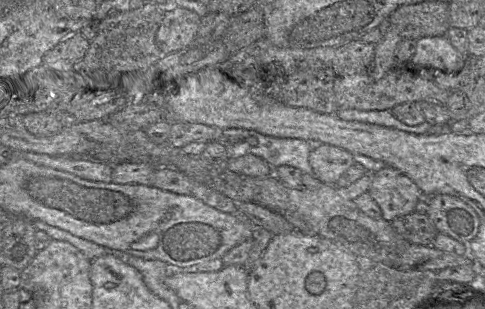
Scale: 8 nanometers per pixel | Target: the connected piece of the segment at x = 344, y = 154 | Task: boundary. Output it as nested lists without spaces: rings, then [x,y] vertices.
[[[322,144],[311,150],[309,163],[313,175],[324,184],[336,185],[341,175],[354,163],[353,154],[336,146]]]

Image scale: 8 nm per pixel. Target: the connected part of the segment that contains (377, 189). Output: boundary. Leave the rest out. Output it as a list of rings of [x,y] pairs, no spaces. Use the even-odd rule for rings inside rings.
[[[390,166],[372,173],[368,193],[380,207],[381,218],[388,222],[414,212],[422,194],[408,176]]]

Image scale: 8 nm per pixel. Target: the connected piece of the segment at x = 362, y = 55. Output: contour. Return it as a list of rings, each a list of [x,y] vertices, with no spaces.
[[[351,41],[336,48],[333,66],[337,75],[367,71],[374,58],[374,44]]]

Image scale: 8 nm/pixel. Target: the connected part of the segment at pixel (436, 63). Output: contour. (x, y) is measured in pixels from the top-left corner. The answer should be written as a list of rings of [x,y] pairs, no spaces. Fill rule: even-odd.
[[[446,36],[423,37],[416,40],[416,51],[410,60],[412,68],[428,68],[451,73],[463,68],[465,56]]]

